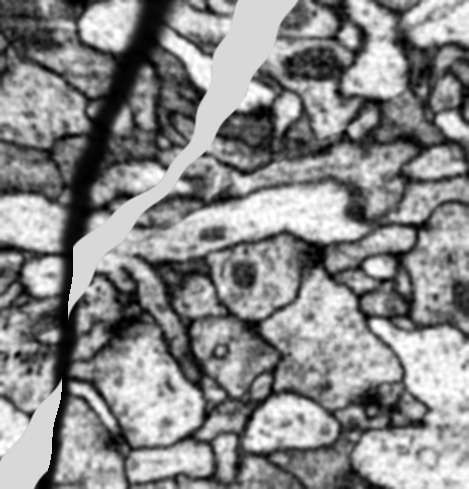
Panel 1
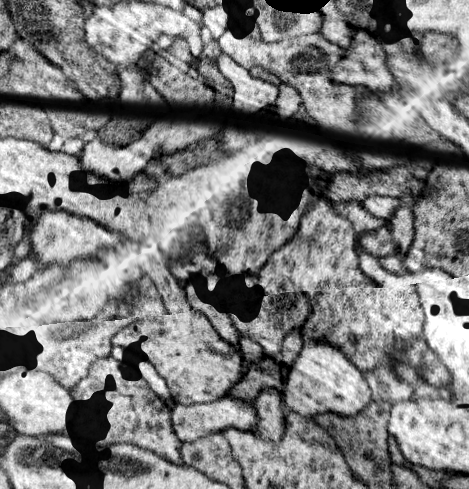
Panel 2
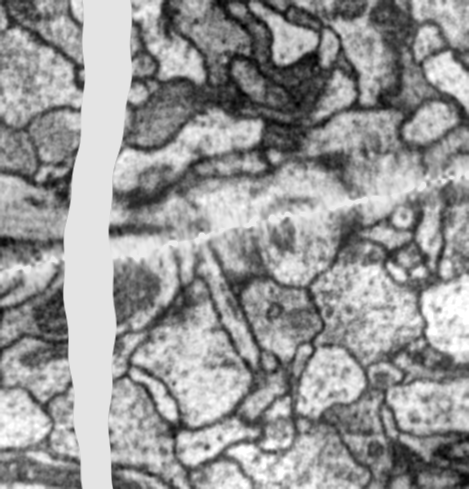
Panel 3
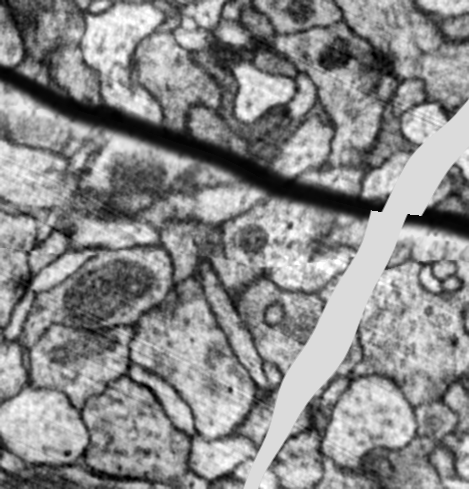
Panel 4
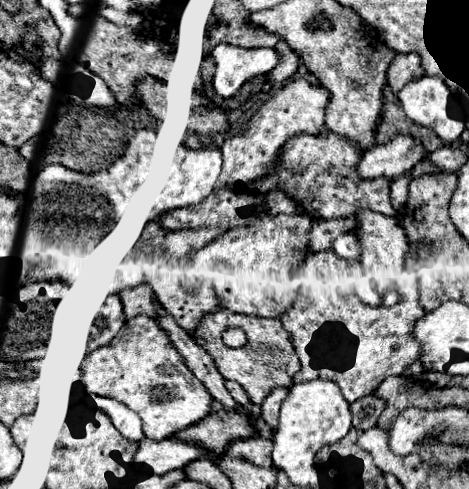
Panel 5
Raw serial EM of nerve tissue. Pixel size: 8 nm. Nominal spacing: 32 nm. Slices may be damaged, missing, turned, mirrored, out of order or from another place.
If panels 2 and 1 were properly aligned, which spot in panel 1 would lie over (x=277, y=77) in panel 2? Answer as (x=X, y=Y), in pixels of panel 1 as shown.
(x=275, y=77)

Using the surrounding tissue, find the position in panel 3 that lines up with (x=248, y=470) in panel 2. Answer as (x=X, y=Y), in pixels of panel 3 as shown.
(x=260, y=481)

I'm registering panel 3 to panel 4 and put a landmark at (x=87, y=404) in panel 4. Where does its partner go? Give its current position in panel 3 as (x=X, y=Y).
(x=52, y=398)

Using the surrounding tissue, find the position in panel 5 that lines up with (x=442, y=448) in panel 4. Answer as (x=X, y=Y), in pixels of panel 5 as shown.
(x=374, y=431)

